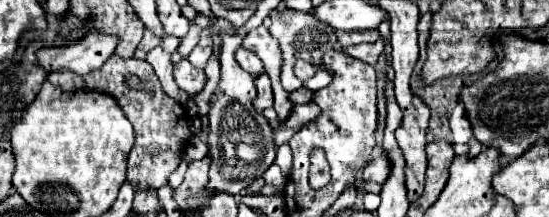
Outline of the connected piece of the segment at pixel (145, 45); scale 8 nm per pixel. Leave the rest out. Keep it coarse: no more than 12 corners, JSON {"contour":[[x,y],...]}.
{"contour":[[145,31],[135,57],[145,59],[147,51],[159,45],[159,37]]}

